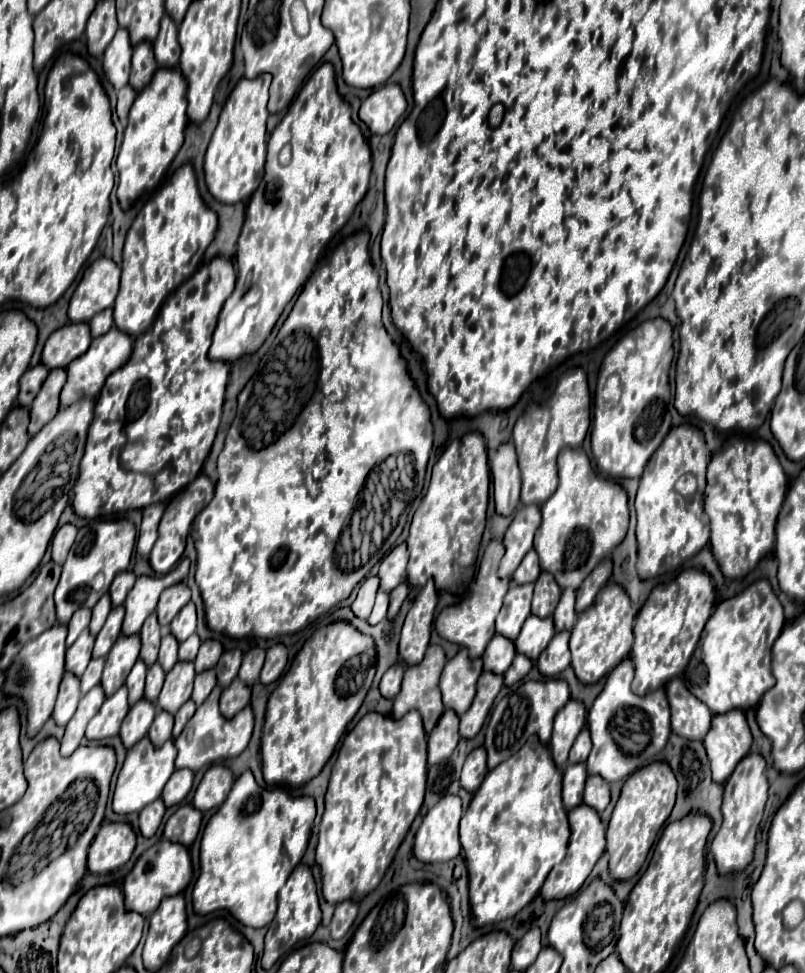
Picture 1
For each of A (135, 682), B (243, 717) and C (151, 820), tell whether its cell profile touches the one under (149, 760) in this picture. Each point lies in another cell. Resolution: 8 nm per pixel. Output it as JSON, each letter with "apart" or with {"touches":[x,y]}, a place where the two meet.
{"A":"apart","B":{"touches":[176,753]},"C":{"touches":[149,803]}}

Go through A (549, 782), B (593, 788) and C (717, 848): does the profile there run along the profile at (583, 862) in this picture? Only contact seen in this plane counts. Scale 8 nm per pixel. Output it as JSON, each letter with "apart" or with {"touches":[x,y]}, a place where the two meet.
{"A":{"touches":[565,853]},"B":{"touches":[591,806]},"C":"apart"}

